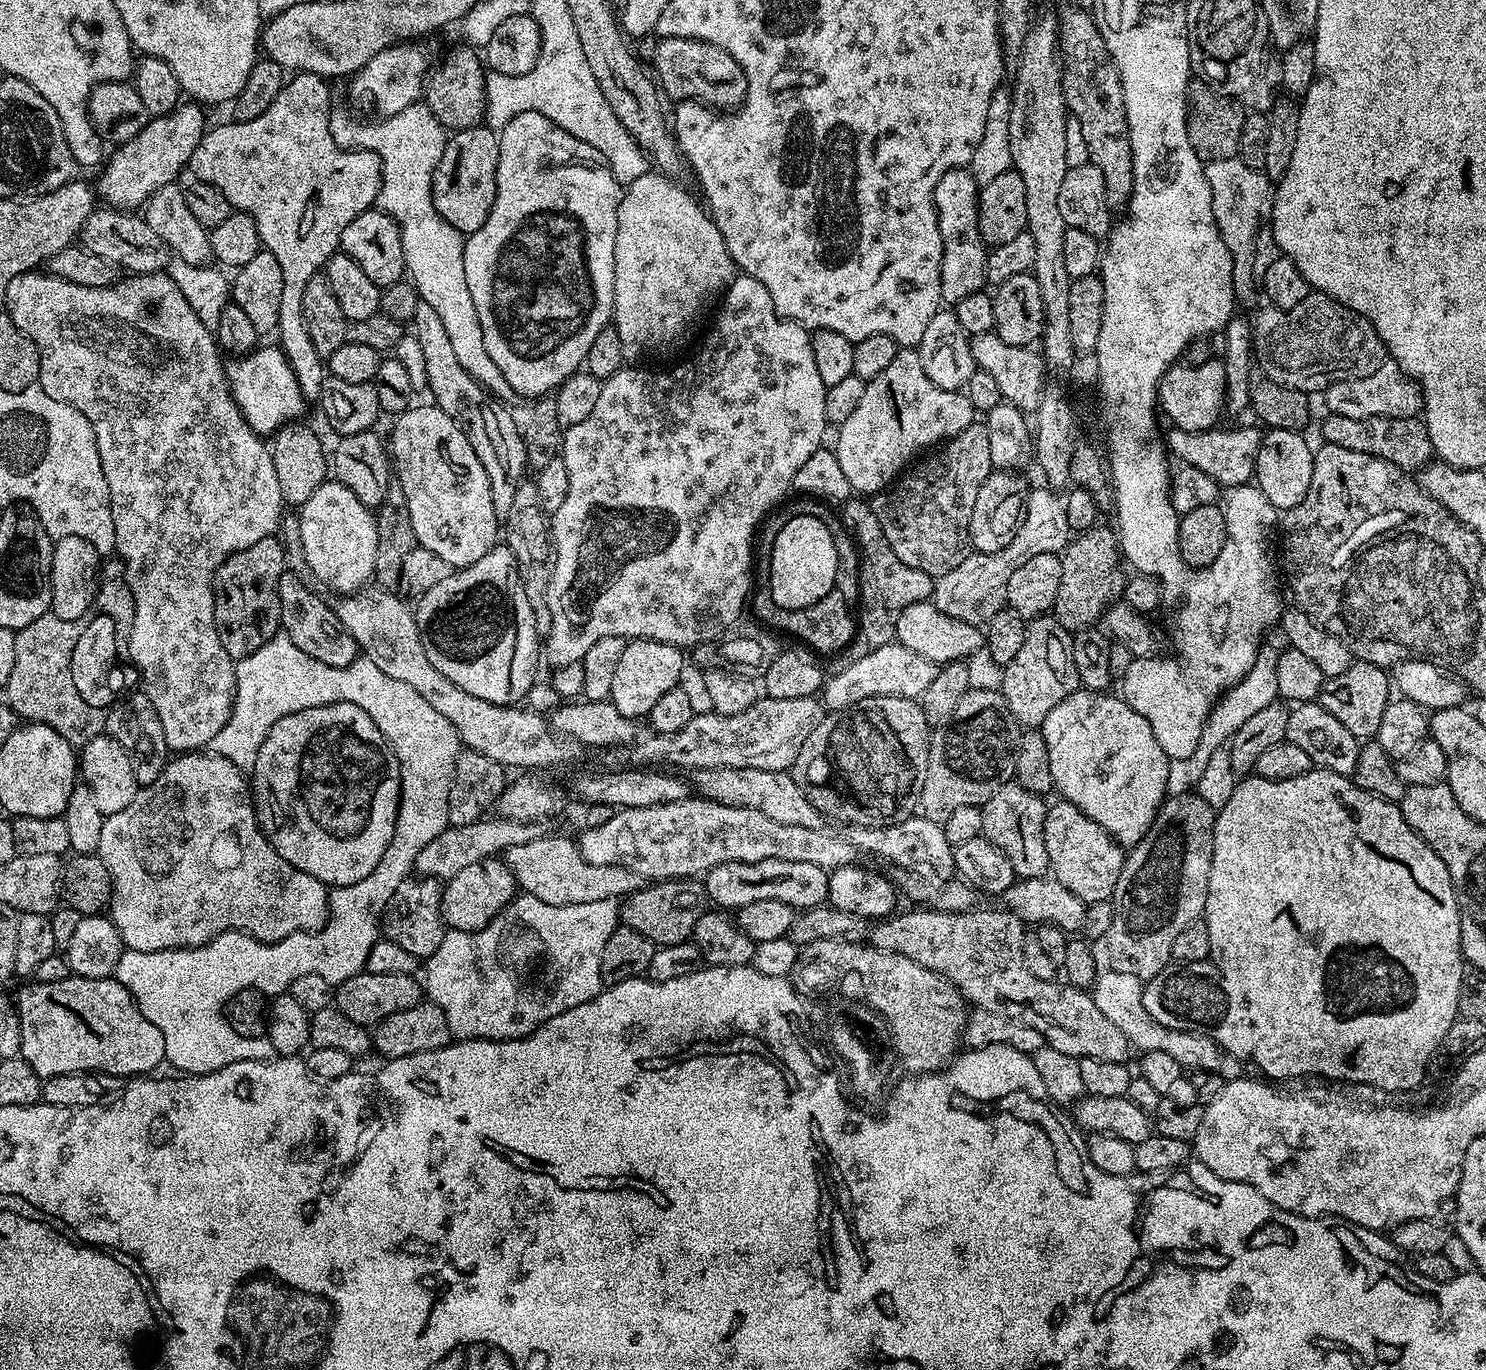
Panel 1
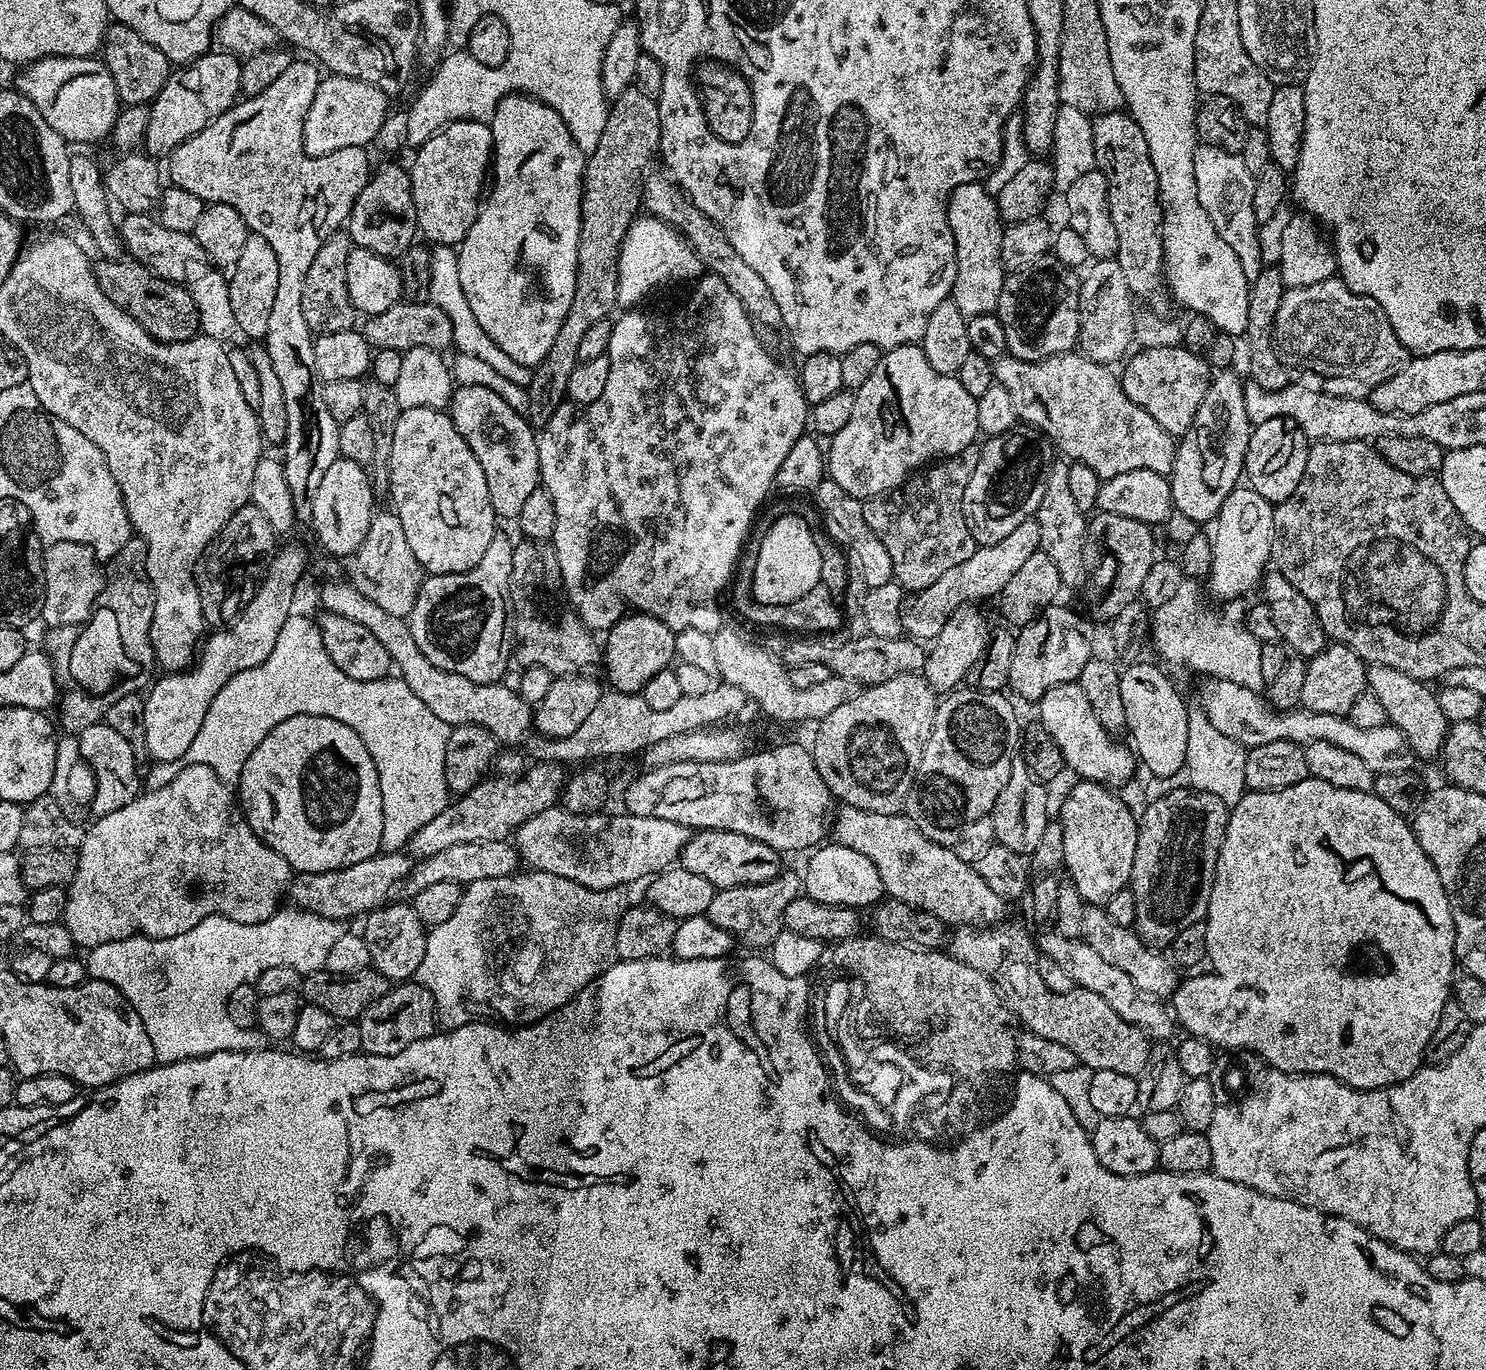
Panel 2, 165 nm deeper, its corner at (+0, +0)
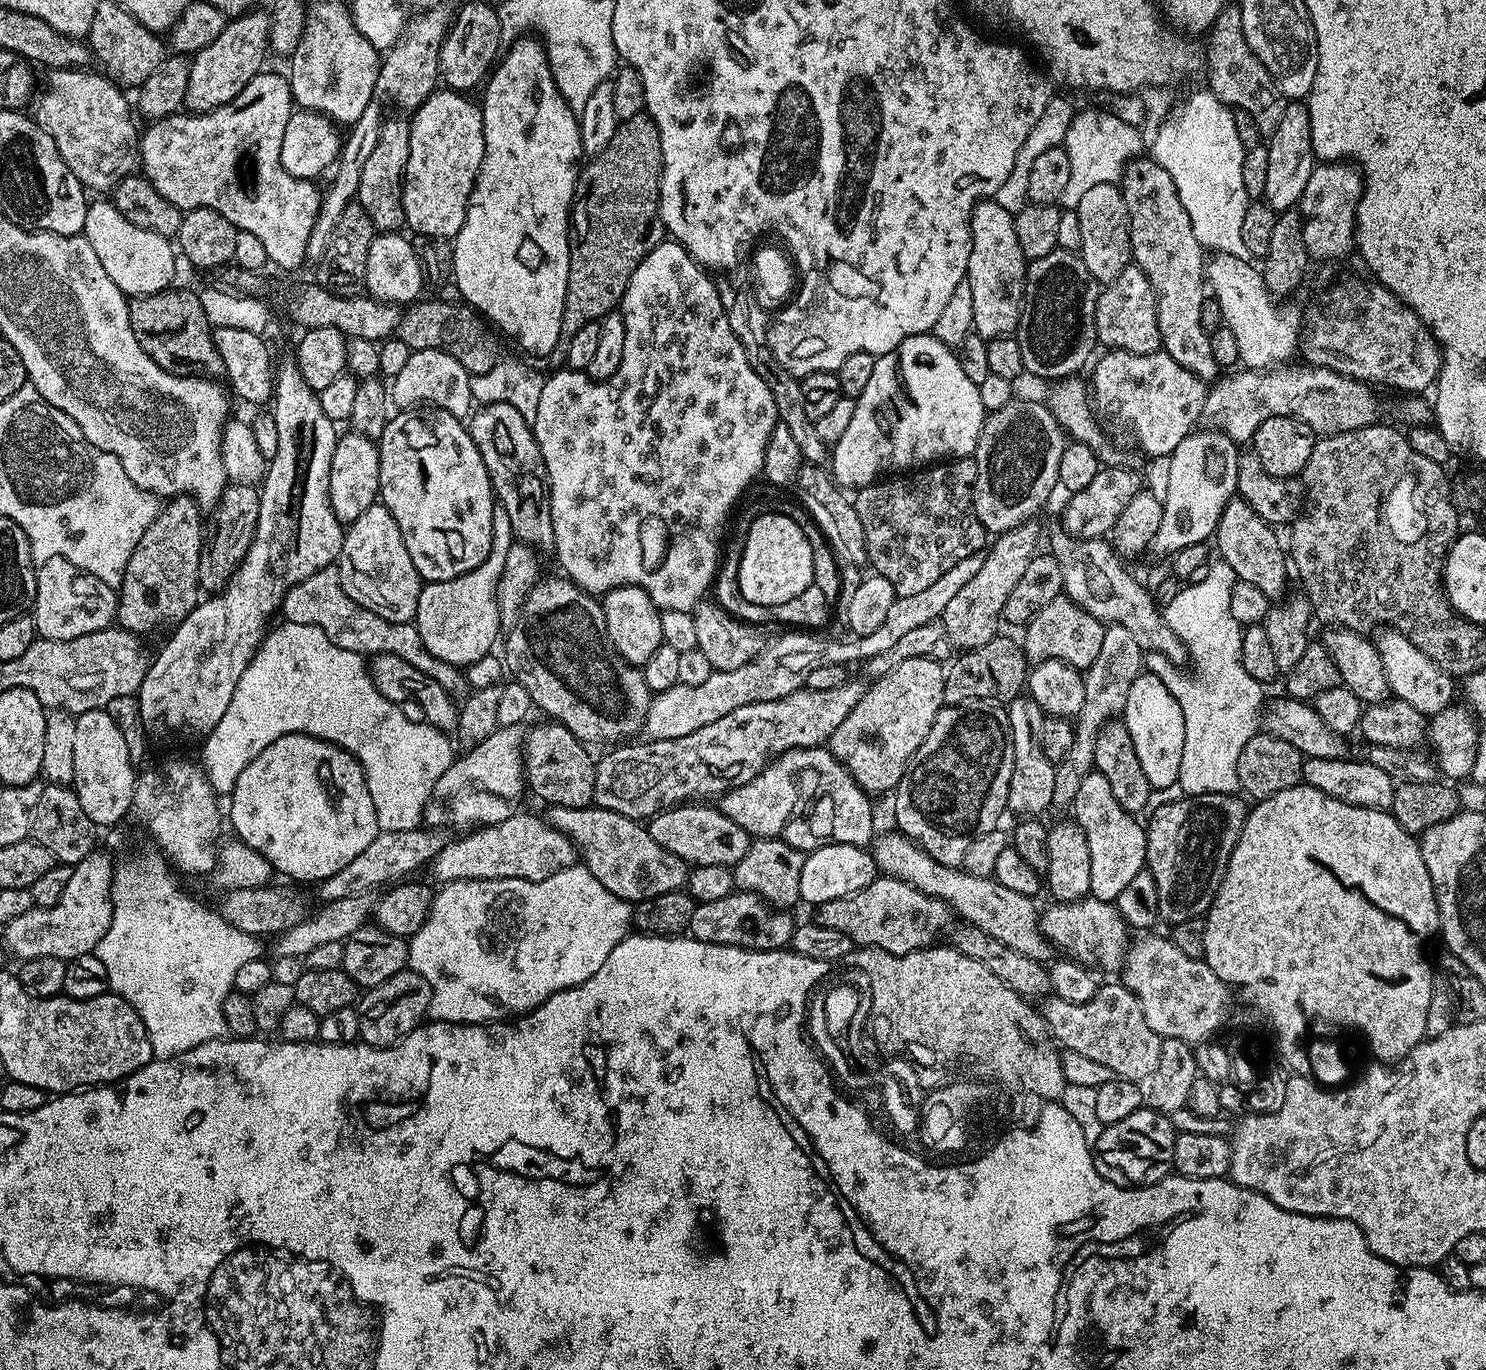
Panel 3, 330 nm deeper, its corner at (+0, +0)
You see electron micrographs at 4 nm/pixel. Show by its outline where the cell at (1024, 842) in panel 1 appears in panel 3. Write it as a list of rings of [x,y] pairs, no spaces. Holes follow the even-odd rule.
[[[1021,694],[1013,700],[1007,701],[1006,708],[1006,727],[1010,737],[1010,743],[1014,750],[1014,770],[1010,774],[1010,790],[1008,791],[1008,812],[1014,814],[1017,812],[1017,817],[1020,818],[1040,818],[1045,814],[1047,809],[1051,809],[1052,799],[1054,798],[1054,776],[1056,764],[1050,758],[1046,758],[1046,754],[1040,745],[1040,733],[1038,731],[1037,717],[1041,715],[1038,702],[1034,702],[1031,696]]]

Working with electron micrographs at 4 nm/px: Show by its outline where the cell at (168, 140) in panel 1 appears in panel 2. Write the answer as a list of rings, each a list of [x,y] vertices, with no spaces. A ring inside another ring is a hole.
[[[209,50],[196,60],[169,71],[166,86],[162,86],[148,108],[150,122],[143,147],[152,154],[170,154],[179,144],[197,136],[206,125],[213,124],[241,95],[240,65],[241,61],[231,52]]]

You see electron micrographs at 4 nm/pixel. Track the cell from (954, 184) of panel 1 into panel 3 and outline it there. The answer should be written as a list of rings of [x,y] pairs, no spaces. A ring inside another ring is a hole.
[[[994,198],[976,203],[972,212],[972,245],[966,277],[974,302],[975,335],[987,341],[998,340],[1001,336],[1012,336],[1020,327],[1028,266],[1029,261],[1018,246],[1018,234],[1014,234],[1013,213],[1002,210]]]

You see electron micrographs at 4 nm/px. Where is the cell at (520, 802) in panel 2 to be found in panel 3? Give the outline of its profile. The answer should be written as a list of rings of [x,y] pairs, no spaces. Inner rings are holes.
[[[421,826],[414,830],[398,830],[397,832],[381,832],[350,862],[347,866],[342,866],[338,874],[330,874],[330,878],[319,881],[320,900],[327,902],[338,898],[350,898],[359,892],[371,893],[375,890],[383,889],[393,882],[401,881],[415,868],[427,865],[438,853],[444,849],[446,843],[445,833],[440,830],[429,830]]]

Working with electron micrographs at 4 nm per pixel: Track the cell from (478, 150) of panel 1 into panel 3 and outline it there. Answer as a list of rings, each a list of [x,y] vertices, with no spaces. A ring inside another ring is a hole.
[[[437,90],[411,113],[408,129],[410,130],[410,158],[404,171],[404,189],[402,206],[404,223],[420,235],[420,238],[454,238],[462,230],[470,194],[476,185],[478,170],[484,157],[484,123],[480,113],[480,104],[468,101],[467,95],[455,90]]]

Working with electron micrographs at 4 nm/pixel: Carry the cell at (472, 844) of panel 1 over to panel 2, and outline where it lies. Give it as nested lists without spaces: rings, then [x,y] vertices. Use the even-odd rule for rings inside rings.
[[[381,851],[375,856],[366,858],[354,866],[329,872],[301,872],[293,875],[290,885],[291,903],[313,912],[327,920],[349,922],[357,916],[363,917],[375,908],[383,908],[389,903],[391,892],[397,891],[398,885],[408,879],[414,871],[414,860],[411,855],[399,852]]]

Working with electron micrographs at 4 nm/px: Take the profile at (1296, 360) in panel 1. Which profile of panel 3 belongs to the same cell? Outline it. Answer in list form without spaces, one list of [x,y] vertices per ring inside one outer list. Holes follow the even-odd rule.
[[[1375,279],[1340,280],[1333,288],[1324,292],[1320,305],[1316,308],[1316,321],[1312,329],[1307,329],[1302,350],[1308,354],[1307,363],[1318,368],[1329,368],[1341,376],[1351,376],[1361,384],[1377,386],[1385,384],[1388,388],[1401,388],[1404,394],[1424,394],[1431,389],[1440,375],[1442,353],[1432,331],[1426,328],[1414,314],[1412,308],[1406,307],[1391,290]]]

